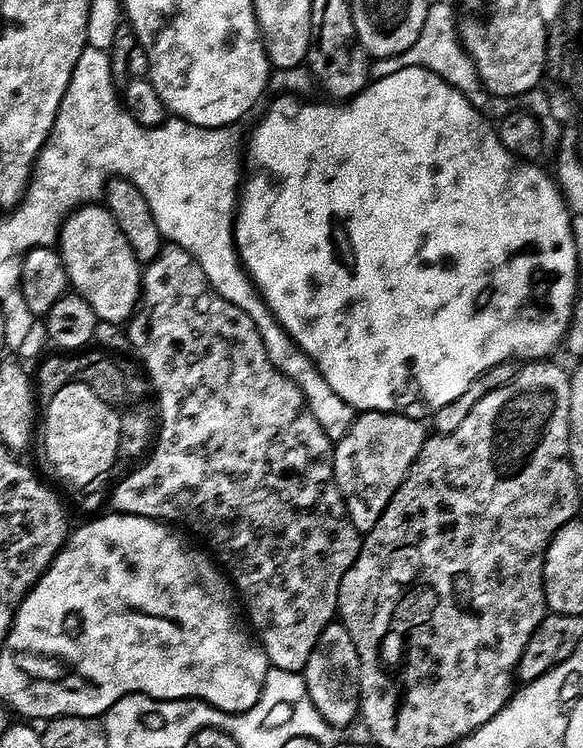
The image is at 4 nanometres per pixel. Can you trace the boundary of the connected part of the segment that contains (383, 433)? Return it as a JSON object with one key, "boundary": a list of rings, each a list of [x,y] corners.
{"boundary":[[[360,412],[350,426],[350,430],[341,440],[335,441],[332,453],[332,469],[336,475],[336,484],[340,487],[340,495],[348,507],[348,517],[360,533],[366,534],[378,522],[382,510],[390,502],[390,498],[398,490],[398,486],[406,478],[414,458],[422,450],[426,439],[426,431],[415,416],[403,416],[397,412]]]}

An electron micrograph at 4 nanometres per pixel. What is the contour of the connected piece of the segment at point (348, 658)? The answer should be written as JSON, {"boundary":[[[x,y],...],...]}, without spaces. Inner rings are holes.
{"boundary":[[[333,622],[318,634],[318,642],[314,642],[310,658],[306,658],[302,675],[310,702],[318,706],[318,714],[322,714],[328,724],[343,730],[357,719],[360,710],[360,659],[354,638],[350,638],[350,630],[346,630],[344,624]]]}

